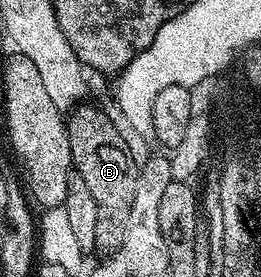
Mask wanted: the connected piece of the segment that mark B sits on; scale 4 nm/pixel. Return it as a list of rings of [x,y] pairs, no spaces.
[[[83,102],[69,109],[66,116],[68,146],[74,159],[73,171],[84,178],[88,190],[92,190],[92,199],[96,202],[96,242],[95,249],[102,254],[116,251],[132,214],[132,200],[136,198],[136,182],[139,165],[134,164],[134,156],[126,145],[118,128],[91,102]]]

